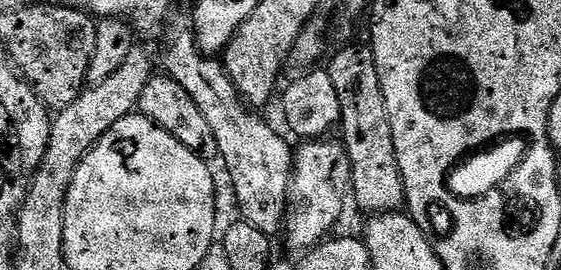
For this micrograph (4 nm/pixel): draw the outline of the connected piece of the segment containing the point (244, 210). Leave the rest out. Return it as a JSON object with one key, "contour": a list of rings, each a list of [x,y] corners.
{"contour":[[[193,30],[178,31],[166,47],[165,74],[175,79],[188,91],[188,96],[196,101],[197,108],[204,113],[209,128],[219,145],[220,163],[230,174],[234,186],[234,199],[238,202],[241,218],[260,233],[274,237],[283,230],[290,183],[294,180],[295,148],[290,148],[291,140],[281,135],[270,123],[261,119],[257,110],[251,109],[236,89],[225,66],[217,58],[203,55],[194,39]]]}

